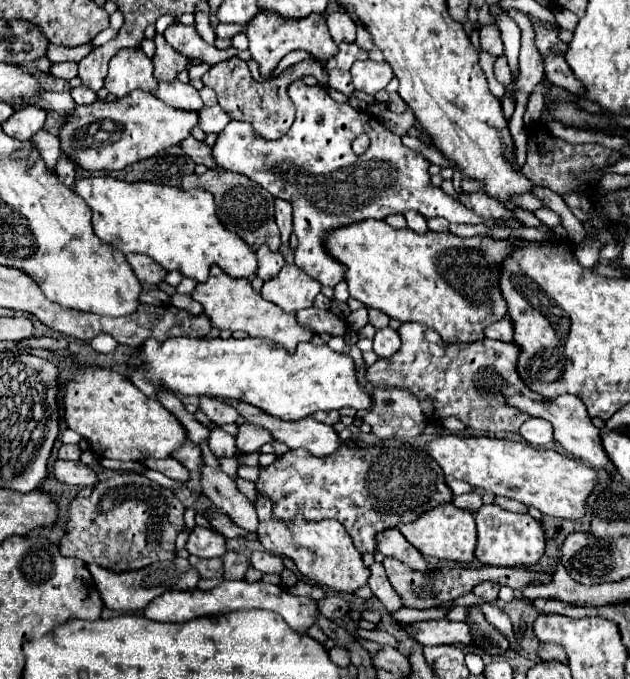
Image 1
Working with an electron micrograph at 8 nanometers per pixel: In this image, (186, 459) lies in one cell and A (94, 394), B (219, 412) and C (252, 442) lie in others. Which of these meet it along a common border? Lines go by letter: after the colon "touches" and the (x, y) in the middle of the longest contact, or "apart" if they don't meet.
A: touches (178, 446)
B: apart
C: apart

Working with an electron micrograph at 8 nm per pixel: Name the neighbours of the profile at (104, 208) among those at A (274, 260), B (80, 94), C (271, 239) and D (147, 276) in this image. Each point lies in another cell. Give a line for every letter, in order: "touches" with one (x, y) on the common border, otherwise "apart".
A: touches (257, 262)
B: apart
C: touches (218, 216)
D: touches (150, 257)

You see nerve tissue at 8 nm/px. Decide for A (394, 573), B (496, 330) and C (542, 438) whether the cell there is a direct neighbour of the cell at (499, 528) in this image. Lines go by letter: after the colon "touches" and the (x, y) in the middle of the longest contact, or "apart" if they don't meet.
A: touches (505, 567)
B: apart
C: apart

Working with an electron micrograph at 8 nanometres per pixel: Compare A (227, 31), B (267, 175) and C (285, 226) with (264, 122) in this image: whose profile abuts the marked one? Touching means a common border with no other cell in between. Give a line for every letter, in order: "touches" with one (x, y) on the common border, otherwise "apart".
A: apart
B: touches (287, 129)
C: apart

